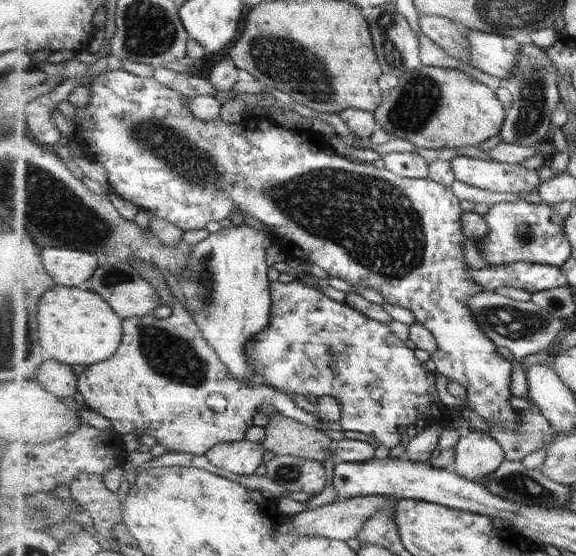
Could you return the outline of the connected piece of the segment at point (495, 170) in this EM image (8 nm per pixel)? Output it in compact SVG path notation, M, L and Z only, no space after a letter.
M466 155L455 156L450 164L457 181L488 191L523 194L537 192L544 183L536 170L524 169L521 164L485 161Z

